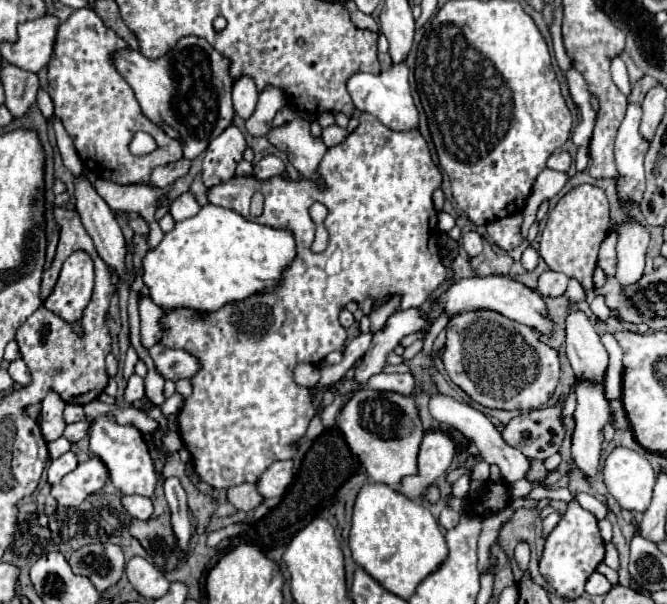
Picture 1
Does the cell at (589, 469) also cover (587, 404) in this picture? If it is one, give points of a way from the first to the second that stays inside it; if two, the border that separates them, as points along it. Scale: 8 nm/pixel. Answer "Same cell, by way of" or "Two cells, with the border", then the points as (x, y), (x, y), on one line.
Same cell, by way of (583, 437)

